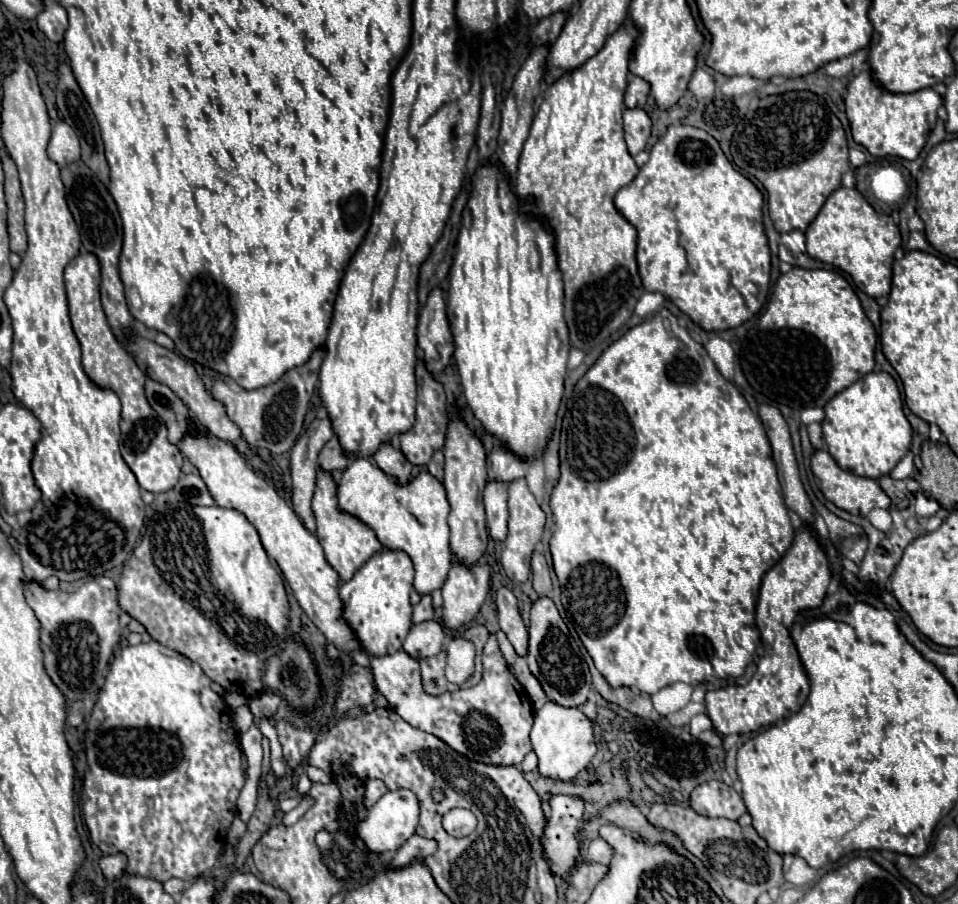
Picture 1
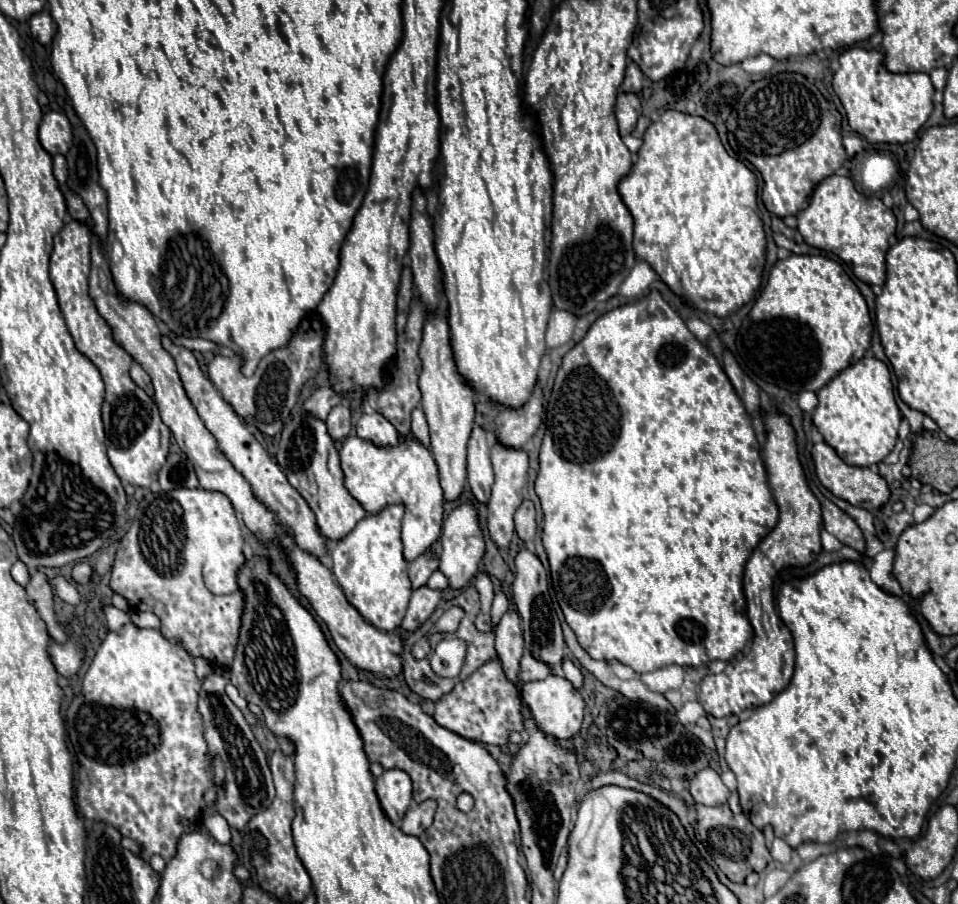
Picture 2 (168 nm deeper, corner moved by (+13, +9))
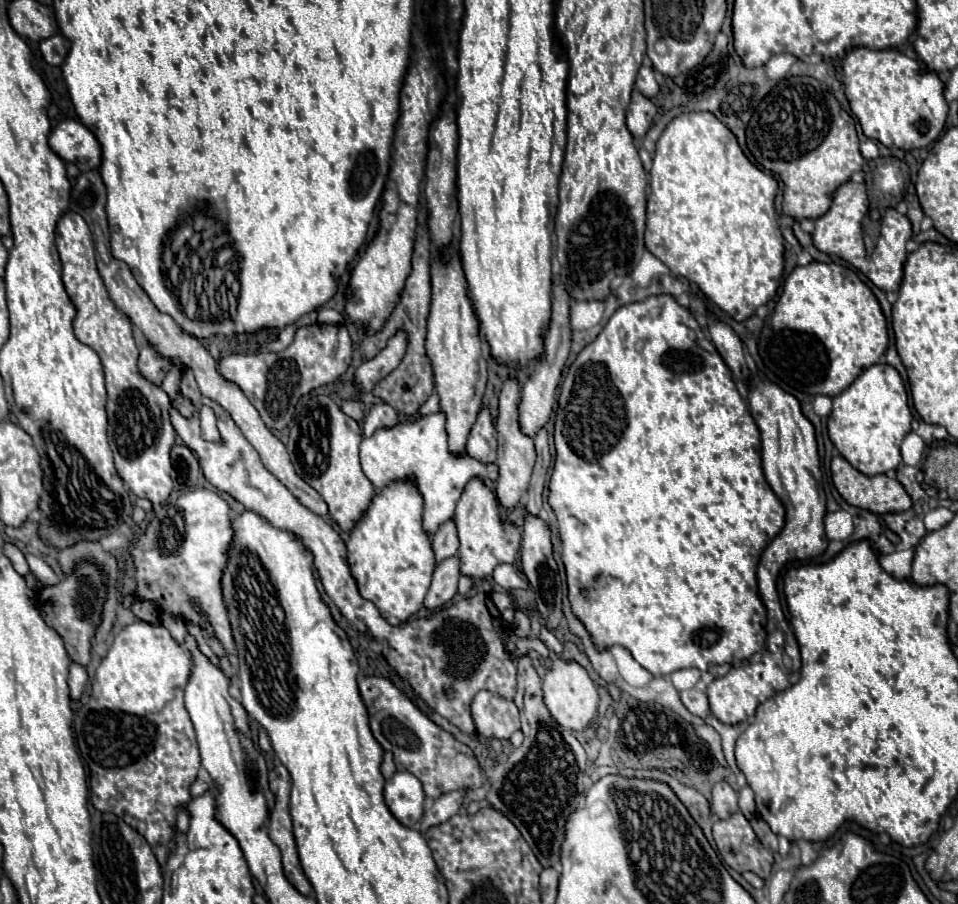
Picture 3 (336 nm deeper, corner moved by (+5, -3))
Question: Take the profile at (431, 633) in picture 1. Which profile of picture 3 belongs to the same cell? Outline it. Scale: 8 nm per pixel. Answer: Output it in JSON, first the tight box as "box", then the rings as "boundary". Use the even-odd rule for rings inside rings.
{"box":[425,555,461,609],"boundary":[[[457,555],[439,563],[435,573],[433,573],[429,593],[425,597],[425,607],[435,609],[435,607],[441,607],[447,601],[451,601],[453,595],[457,593],[459,575],[461,575],[461,571],[459,571],[459,557]]]}

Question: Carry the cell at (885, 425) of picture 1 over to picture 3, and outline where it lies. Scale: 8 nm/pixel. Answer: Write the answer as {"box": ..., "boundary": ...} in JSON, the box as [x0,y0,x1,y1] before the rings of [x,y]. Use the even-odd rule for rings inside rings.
{"box":[827,363,911,475],"boundary":[[[887,363],[871,365],[851,387],[833,397],[833,411],[827,421],[829,439],[837,451],[861,473],[879,475],[897,469],[901,463],[901,443],[911,431],[911,409],[901,375]]]}

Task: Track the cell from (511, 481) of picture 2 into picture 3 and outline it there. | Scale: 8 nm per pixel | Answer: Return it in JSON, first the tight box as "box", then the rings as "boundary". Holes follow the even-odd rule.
{"box":[495,377,535,509],"boundary":[[[507,377],[505,383],[503,383],[503,389],[501,389],[501,395],[499,395],[499,417],[497,417],[497,423],[495,423],[495,429],[497,429],[497,441],[499,441],[499,447],[497,447],[497,465],[499,465],[499,481],[495,485],[495,491],[497,491],[497,499],[503,507],[507,509],[513,509],[521,497],[525,495],[527,487],[529,487],[529,479],[531,479],[531,471],[533,471],[533,465],[535,465],[535,447],[533,447],[533,437],[525,435],[521,431],[521,425],[519,425],[519,399],[521,399],[521,389],[519,389],[519,383],[515,377]]]}

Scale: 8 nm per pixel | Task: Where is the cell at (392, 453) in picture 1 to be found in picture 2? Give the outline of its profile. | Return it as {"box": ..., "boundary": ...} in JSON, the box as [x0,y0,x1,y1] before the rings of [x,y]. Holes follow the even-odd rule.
{"box":[357,413,399,447],"boundary":[[[363,413],[357,423],[357,435],[377,447],[395,447],[399,443],[395,427],[379,413]]]}

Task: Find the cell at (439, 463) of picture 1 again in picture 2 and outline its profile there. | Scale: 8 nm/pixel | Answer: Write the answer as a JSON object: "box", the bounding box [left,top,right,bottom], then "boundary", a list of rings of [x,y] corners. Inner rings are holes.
{"box":[411,407,429,447],"boundary":[[[417,407],[413,409],[413,423],[411,423],[411,431],[413,431],[413,437],[423,443],[423,447],[429,447],[429,429],[427,429],[427,421],[425,421],[425,415],[423,411]]]}

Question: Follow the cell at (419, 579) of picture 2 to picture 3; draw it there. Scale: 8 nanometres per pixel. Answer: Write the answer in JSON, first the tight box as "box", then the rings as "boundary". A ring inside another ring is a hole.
{"box":[433,519,459,563],"boundary":[[[449,519],[443,525],[439,525],[437,533],[433,535],[433,551],[435,551],[437,563],[447,559],[447,557],[451,557],[451,555],[457,555],[459,537],[455,535],[455,521],[453,519]]]}

